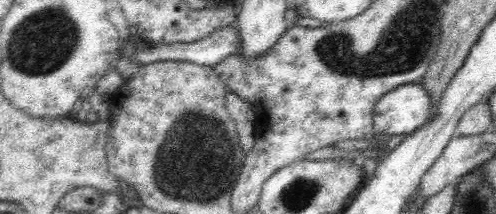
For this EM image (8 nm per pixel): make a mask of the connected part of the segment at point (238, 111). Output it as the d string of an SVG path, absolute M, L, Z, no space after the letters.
M227 92L227 108L231 118L235 121L238 141L245 154L252 150L256 139L256 114L248 102L232 92Z

